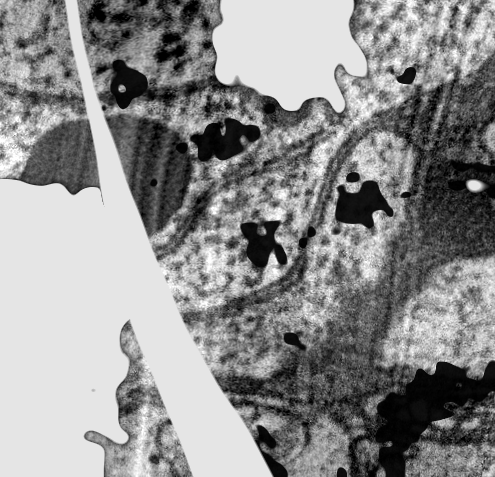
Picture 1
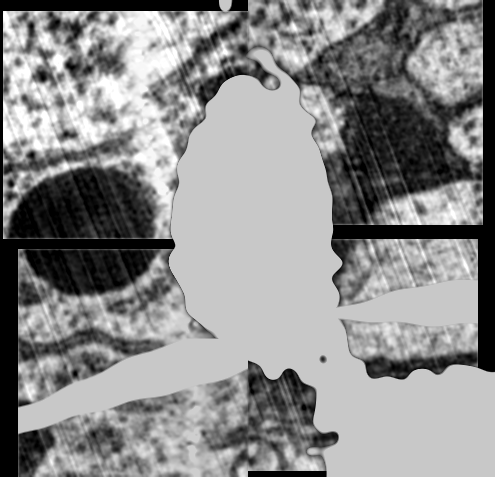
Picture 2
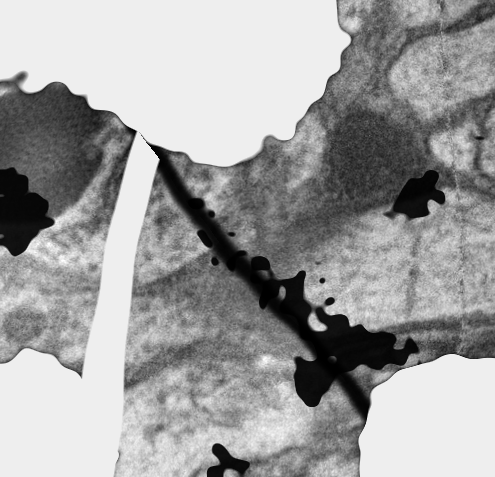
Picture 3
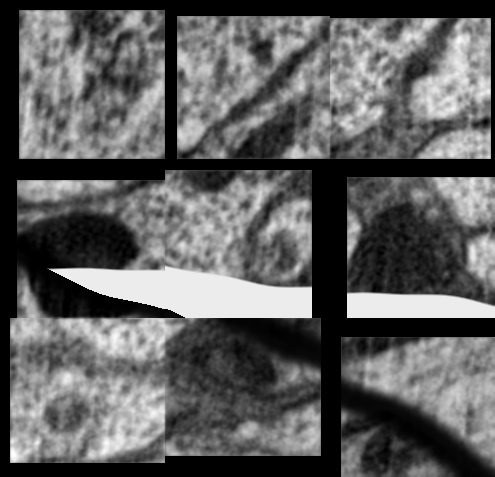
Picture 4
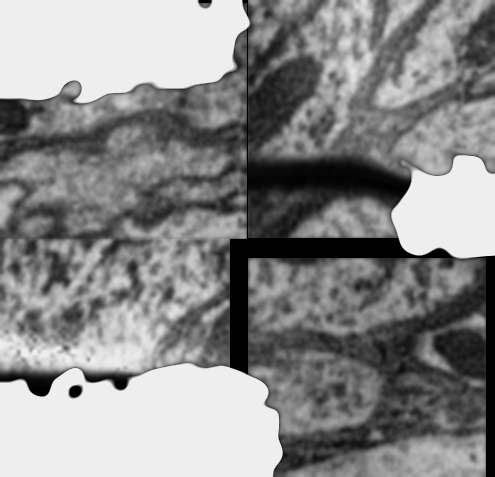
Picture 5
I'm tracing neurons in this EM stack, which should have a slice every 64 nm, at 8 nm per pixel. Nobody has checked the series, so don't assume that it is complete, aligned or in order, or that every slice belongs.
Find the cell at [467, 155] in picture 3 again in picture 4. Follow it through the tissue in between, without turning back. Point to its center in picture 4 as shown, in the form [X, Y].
[489, 257]

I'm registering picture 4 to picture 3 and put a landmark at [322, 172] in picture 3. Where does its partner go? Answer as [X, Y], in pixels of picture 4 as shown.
[351, 275]

